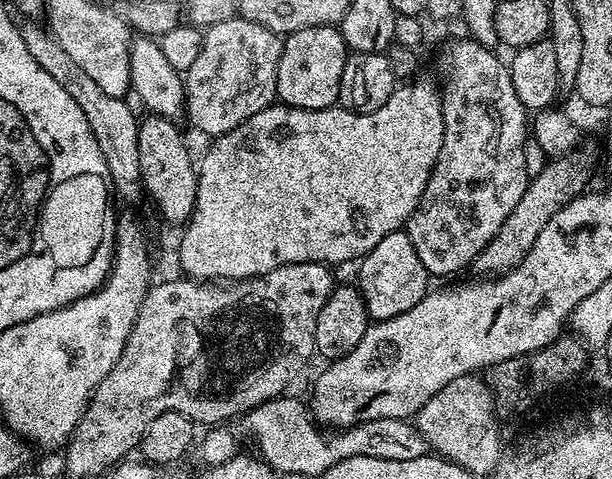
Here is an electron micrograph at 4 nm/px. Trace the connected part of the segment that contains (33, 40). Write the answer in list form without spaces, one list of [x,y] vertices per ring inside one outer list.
[[[35,21],[24,23],[27,24],[22,24],[21,30],[25,49],[29,49],[33,61],[37,61],[37,65],[41,65],[41,69],[45,69],[45,73],[49,73],[49,77],[53,77],[53,81],[57,81],[57,85],[61,85],[65,89],[65,93],[69,93],[69,97],[73,97],[73,101],[77,101],[77,105],[81,105],[81,113],[85,113],[85,121],[89,121],[89,129],[93,129],[97,149],[101,149],[101,157],[105,157],[110,186],[114,190],[116,187],[129,202],[137,202],[139,194],[142,196],[145,191],[141,177],[141,165],[137,161],[139,119],[131,112],[131,107],[127,104],[128,100],[126,98],[118,99],[105,93],[105,89],[101,89],[101,85],[97,85],[97,81],[93,81],[93,77],[88,77],[85,69],[81,69],[81,65],[77,65],[77,61],[73,61],[73,57],[69,57],[69,53],[65,53],[65,49],[61,49],[61,45],[50,30],[44,26],[43,28],[38,27],[35,24],[38,22]]]

